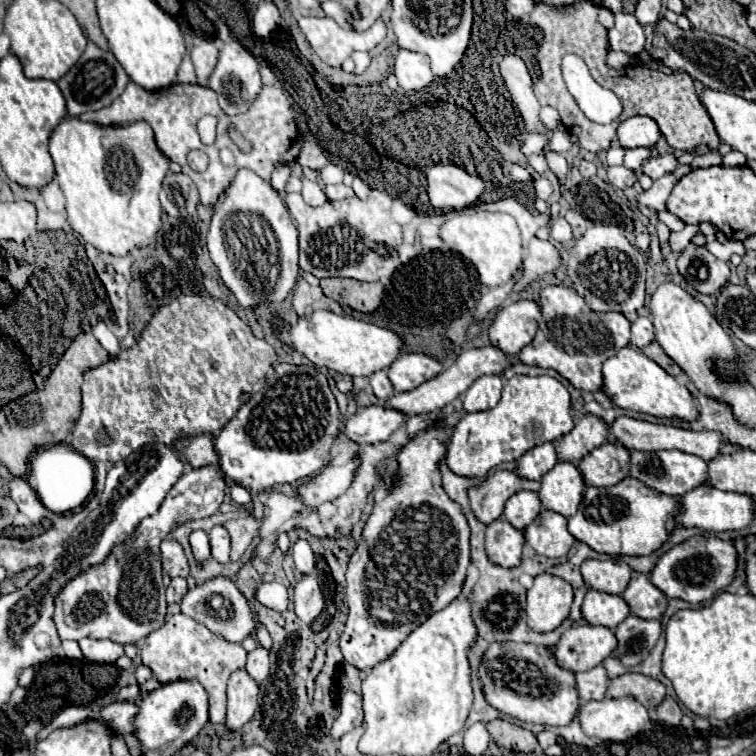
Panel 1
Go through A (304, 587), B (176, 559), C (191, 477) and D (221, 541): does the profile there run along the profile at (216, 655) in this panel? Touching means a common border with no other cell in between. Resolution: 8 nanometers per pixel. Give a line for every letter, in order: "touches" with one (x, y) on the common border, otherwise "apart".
A: apart
B: apart
C: touches (156, 629)
D: apart

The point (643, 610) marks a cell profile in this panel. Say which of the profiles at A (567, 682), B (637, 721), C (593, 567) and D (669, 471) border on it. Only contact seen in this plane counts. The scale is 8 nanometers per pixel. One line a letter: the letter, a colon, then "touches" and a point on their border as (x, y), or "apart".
A: apart
B: apart
C: touches (627, 585)
D: apart

